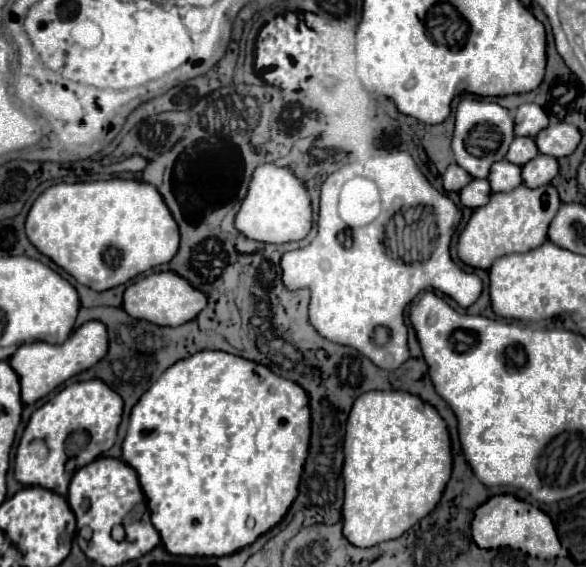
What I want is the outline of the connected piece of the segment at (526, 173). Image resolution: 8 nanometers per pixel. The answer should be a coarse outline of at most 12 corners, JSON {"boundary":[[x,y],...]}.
{"boundary":[[539,154],[521,168],[527,188],[549,184],[557,176],[557,160]]}

